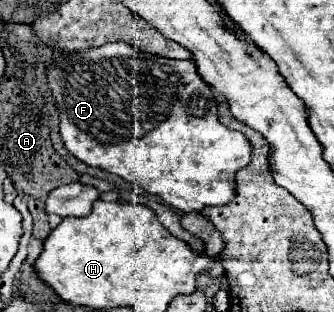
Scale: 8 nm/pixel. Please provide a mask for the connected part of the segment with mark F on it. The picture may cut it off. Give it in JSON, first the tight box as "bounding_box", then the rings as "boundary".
{"bounding_box":[48,43,252,213],"boundary":[[[106,43],[82,53],[60,55],[48,69],[48,85],[62,113],[60,135],[64,147],[76,159],[120,175],[184,213],[202,211],[208,205],[226,205],[234,199],[234,179],[250,163],[252,145],[240,131],[232,131],[218,121],[218,101],[208,83],[200,79],[196,63],[156,57],[136,51],[128,43]]]}

